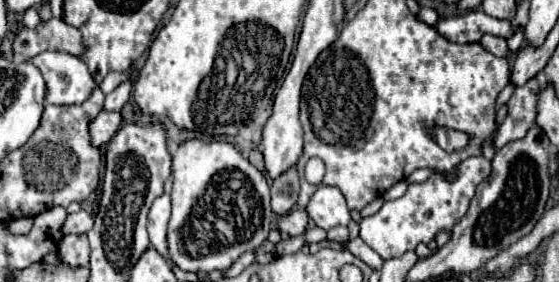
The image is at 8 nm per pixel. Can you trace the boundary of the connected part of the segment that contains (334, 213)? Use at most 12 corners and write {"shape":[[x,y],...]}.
{"shape":[[321,185],[305,211],[325,231],[351,213],[337,187]]}

